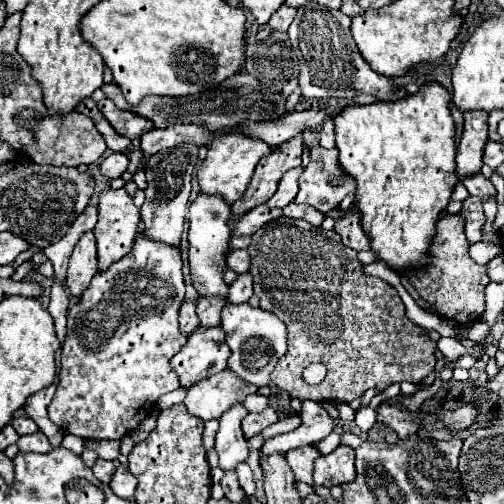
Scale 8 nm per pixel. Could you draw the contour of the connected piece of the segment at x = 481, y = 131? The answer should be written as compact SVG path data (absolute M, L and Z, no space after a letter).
M469 111L465 115L463 137L457 145L457 179L473 177L481 171L483 147L487 143L487 117L483 111Z

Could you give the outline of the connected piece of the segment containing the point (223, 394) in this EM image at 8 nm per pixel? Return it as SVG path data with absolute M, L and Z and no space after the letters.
M225 369L187 391L185 407L191 415L201 421L219 419L233 403L243 401L249 395L255 395L258 387L241 381L233 371Z

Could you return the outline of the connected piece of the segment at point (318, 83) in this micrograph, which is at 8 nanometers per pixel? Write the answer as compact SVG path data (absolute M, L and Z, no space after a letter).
M311 1L297 9L297 15L289 27L289 39L301 65L299 83L305 83L305 87L317 87L317 99L357 97L361 93L377 95L381 101L403 97L405 91L395 91L397 87L387 77L377 75L365 63L365 59L361 59L361 53L353 43L349 25L351 19L347 15L337 9L321 7L317 1Z

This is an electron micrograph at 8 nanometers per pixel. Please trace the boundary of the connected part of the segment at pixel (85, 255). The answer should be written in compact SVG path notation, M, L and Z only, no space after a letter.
M87 231L77 241L67 271L67 287L73 297L79 297L97 275L97 247L95 247L95 233Z

